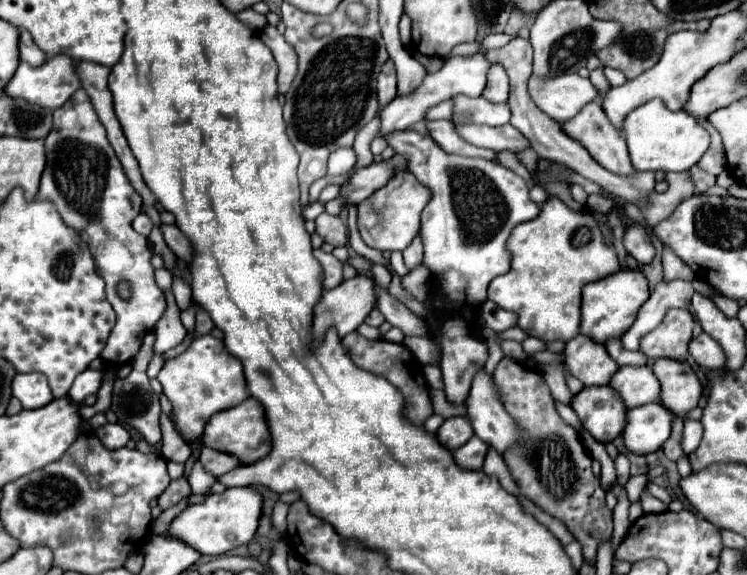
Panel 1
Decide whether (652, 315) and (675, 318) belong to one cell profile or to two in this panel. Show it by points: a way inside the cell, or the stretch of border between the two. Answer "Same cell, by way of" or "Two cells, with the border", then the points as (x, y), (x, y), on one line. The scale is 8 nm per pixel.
Two cells, with the border (640, 350), (641, 340), (660, 325), (668, 309), (687, 309)

